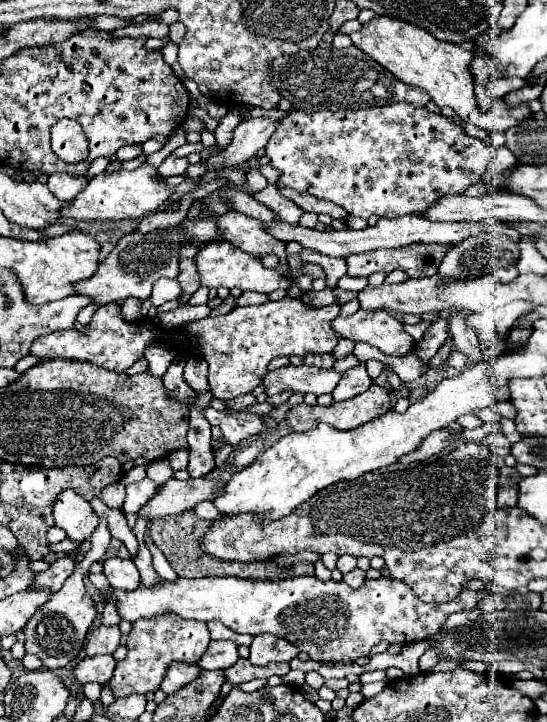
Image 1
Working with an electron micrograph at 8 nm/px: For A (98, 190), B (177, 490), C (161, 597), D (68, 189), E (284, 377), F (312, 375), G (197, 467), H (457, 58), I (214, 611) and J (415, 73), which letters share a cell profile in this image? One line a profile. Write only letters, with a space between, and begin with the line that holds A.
A
B
C I
D
E F
G
H J

